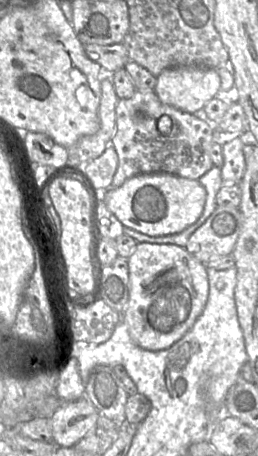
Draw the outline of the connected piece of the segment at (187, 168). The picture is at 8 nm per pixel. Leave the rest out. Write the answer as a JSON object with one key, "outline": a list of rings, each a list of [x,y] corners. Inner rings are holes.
{"outline":[[[136,89],[131,98],[119,99],[116,105],[116,127],[110,146],[117,152],[118,167],[110,188],[118,188],[127,179],[146,173],[168,173],[198,180],[213,167],[210,157],[213,132],[211,122],[162,103],[155,92],[141,92]],[[162,115],[168,115],[172,120],[172,128],[168,135],[162,134],[158,129],[158,120]]]}

